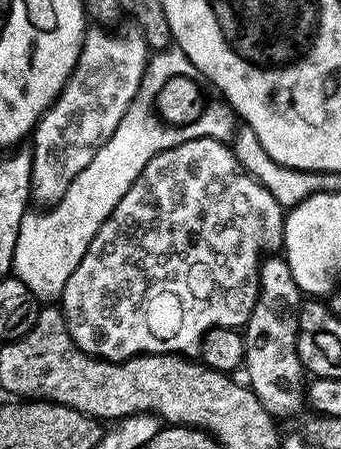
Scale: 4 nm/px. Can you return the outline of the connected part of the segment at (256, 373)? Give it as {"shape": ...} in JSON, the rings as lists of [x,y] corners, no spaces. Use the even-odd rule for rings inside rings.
{"shape":[[[279,254],[268,255],[260,263],[257,302],[242,333],[242,367],[247,368],[245,380],[251,392],[257,394],[261,406],[276,418],[289,415],[294,408],[302,409],[305,404],[305,369],[295,349],[300,303],[301,293],[286,259]]]}

